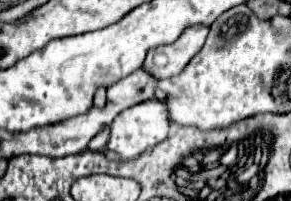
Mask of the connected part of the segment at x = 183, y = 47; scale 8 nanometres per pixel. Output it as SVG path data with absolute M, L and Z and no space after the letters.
M188 26L176 42L152 48L142 68L156 80L176 76L184 70L186 62L204 46L206 36L208 36L206 26Z

